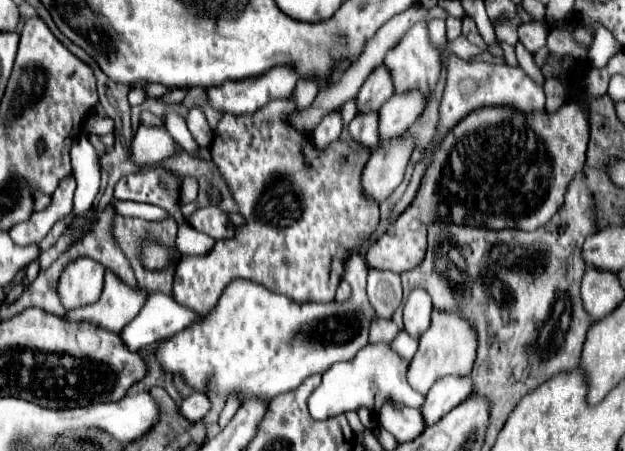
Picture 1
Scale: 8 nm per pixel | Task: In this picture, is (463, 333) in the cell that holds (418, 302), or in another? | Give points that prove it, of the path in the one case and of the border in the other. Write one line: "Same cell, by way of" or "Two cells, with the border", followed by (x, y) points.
Two cells, with the border (418, 339), (429, 329), (430, 319), (432, 316), (432, 311), (434, 309)

